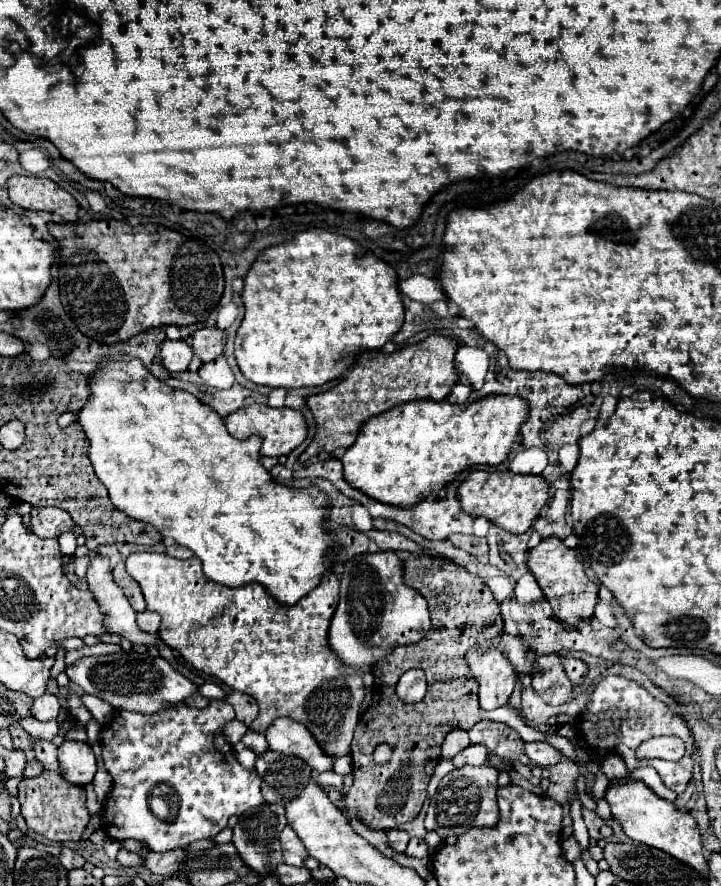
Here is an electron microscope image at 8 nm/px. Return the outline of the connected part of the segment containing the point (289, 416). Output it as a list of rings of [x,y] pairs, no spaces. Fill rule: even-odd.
[[[251,404],[251,406],[239,408],[237,412],[229,414],[225,418],[225,426],[227,426],[227,432],[239,440],[249,438],[251,434],[259,436],[263,440],[263,446],[261,446],[263,456],[289,454],[307,436],[307,424],[305,424],[305,418],[301,412],[291,410],[291,408],[271,408],[271,406],[261,406],[261,404]]]

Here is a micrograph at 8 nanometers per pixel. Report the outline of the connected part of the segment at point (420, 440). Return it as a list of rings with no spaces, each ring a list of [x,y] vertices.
[[[505,394],[485,396],[469,406],[435,400],[397,404],[361,426],[355,444],[341,458],[345,480],[379,502],[413,506],[445,488],[469,466],[505,462],[527,416],[527,400]]]

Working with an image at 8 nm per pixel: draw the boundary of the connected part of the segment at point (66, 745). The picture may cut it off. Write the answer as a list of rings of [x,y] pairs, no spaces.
[[[65,740],[59,746],[59,772],[61,776],[77,786],[85,786],[93,780],[97,770],[95,754],[87,742]]]

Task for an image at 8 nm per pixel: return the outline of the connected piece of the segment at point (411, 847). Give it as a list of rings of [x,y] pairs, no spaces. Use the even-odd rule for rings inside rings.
[[[411,838],[405,852],[409,856],[427,856],[427,844],[421,838]]]

